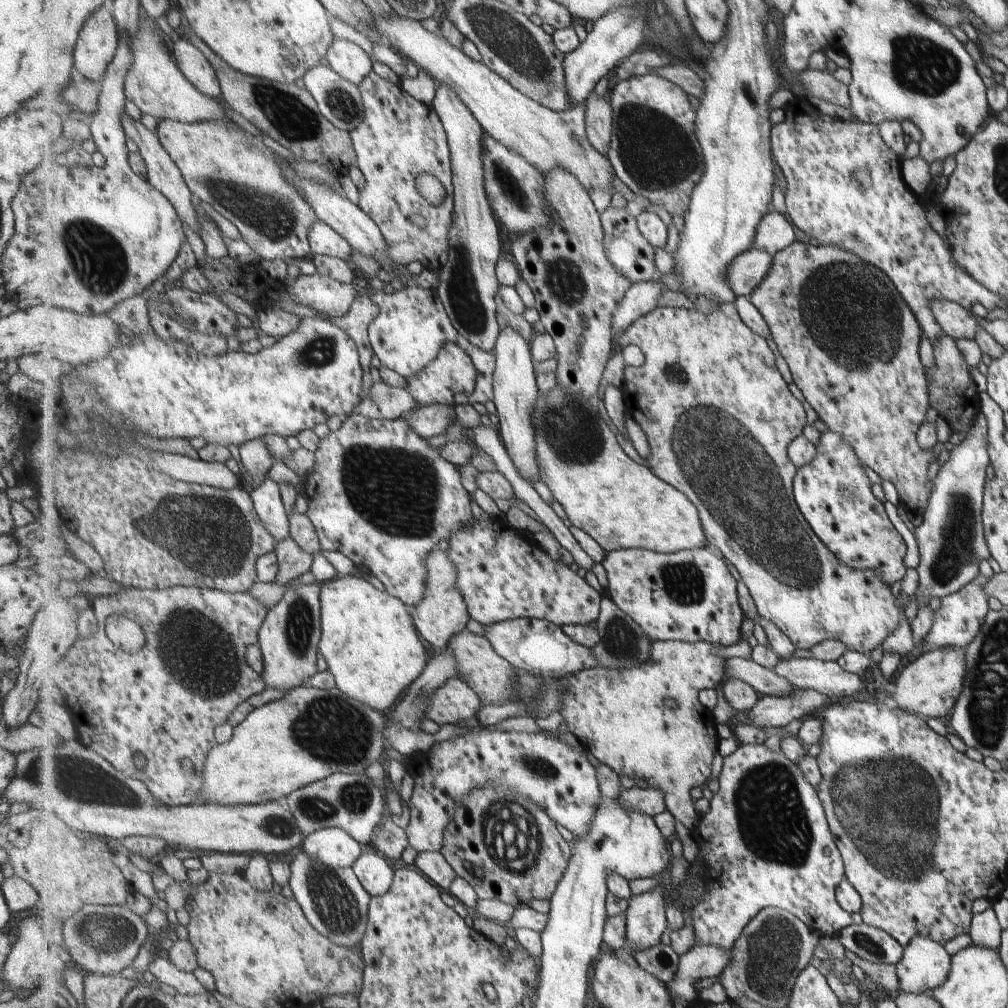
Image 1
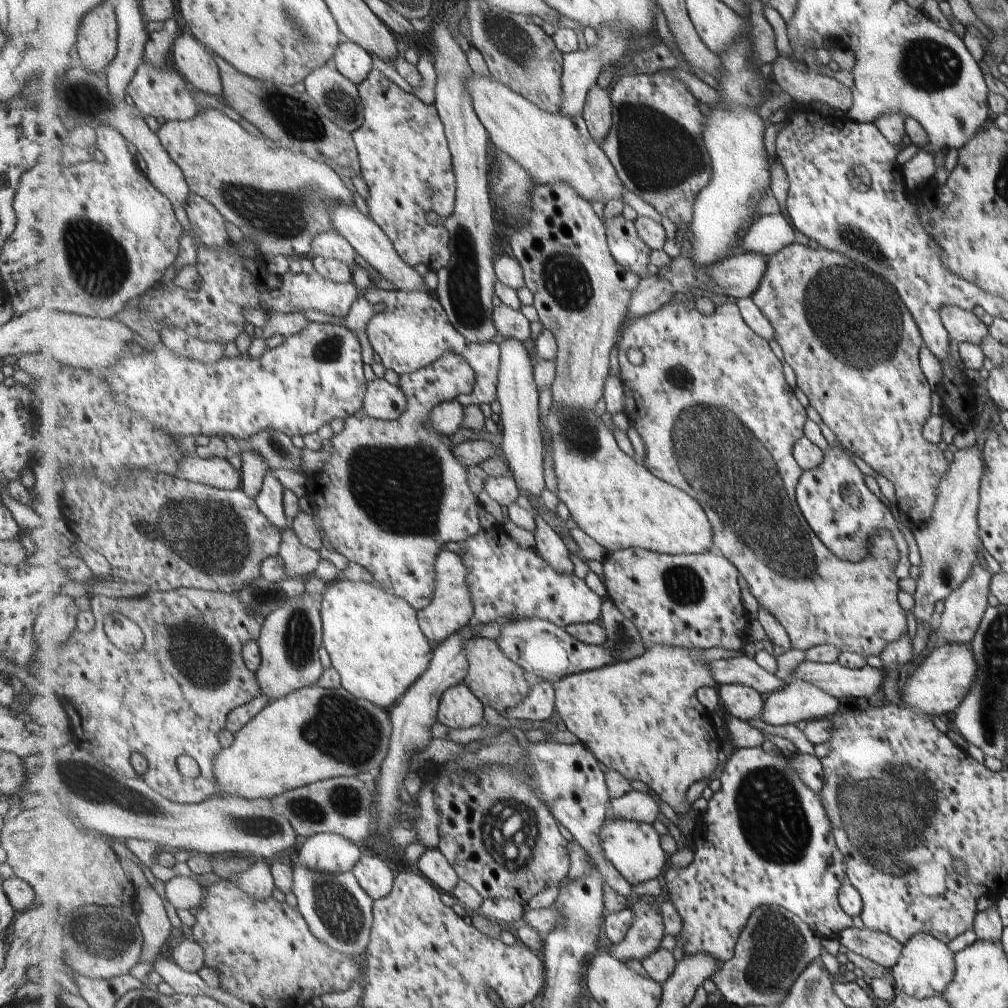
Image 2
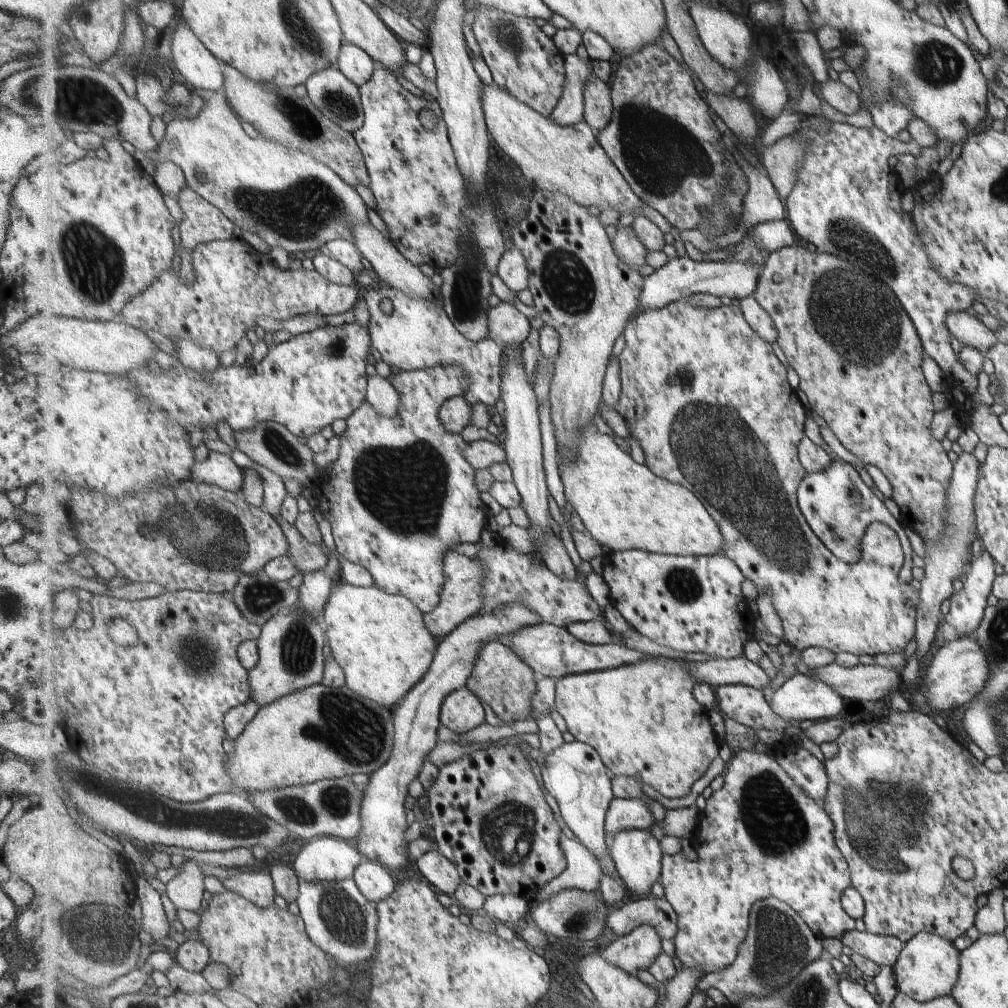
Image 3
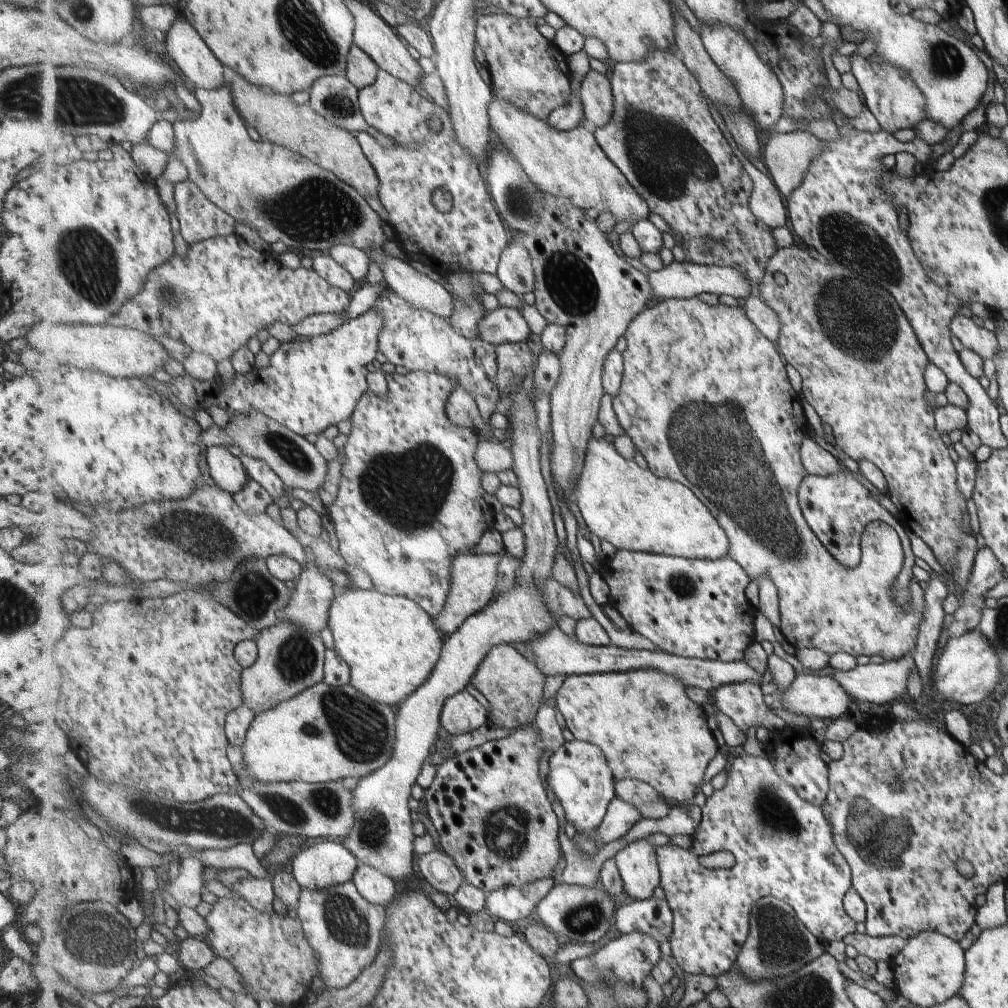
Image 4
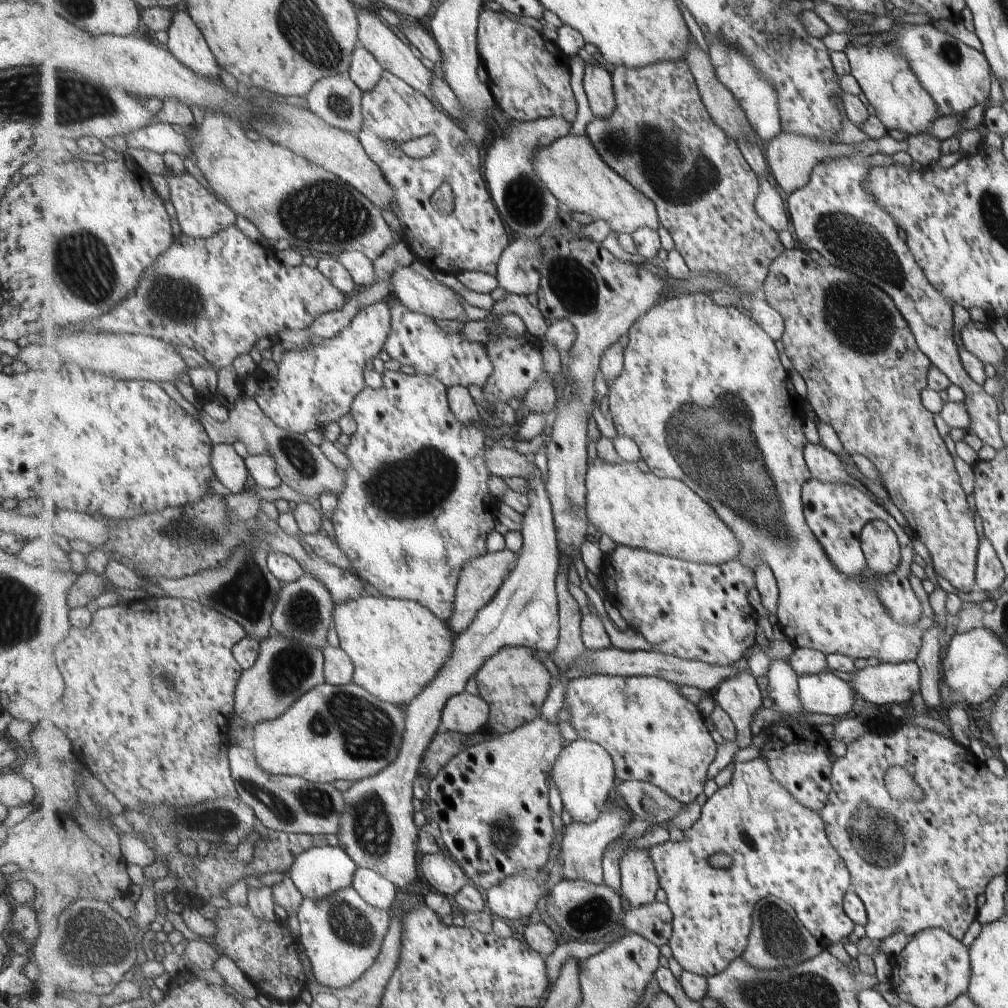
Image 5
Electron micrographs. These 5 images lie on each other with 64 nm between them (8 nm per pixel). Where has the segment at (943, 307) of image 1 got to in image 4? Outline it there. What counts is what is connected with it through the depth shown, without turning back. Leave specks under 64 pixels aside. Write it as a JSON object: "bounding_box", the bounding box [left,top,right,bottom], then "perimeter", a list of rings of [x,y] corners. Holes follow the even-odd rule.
{"bounding_box":[950,315,997,361],"perimeter":[[[955,315],[950,322],[950,334],[956,336],[965,348],[975,352],[982,361],[993,360],[993,356],[997,354],[997,340],[990,326],[978,326],[971,317]]]}

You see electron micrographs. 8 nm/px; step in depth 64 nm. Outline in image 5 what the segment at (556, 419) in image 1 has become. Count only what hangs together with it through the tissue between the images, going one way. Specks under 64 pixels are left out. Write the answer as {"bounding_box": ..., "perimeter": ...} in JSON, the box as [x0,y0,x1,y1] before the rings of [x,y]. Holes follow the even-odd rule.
{"bounding_box":[587,458,741,566],"perimeter":[[[596,458],[588,465],[587,514],[589,521],[603,534],[609,536],[616,545],[631,546],[665,556],[677,557],[691,562],[715,566],[739,560],[741,544],[731,532],[731,528],[721,520],[706,500],[703,500],[688,484],[674,478],[659,478],[656,474],[641,472],[637,464],[621,460],[611,464]]]}

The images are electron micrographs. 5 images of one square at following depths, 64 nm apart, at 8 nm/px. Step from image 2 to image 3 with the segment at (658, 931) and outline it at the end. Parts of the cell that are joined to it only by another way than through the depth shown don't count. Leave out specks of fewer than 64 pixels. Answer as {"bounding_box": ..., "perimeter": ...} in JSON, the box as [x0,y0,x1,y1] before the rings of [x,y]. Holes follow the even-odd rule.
{"bounding_box":[599,926,661,976],"perimeter":[[[639,926],[637,930],[615,938],[599,953],[611,964],[636,976],[638,970],[649,970],[661,956],[661,935],[653,926]]]}

